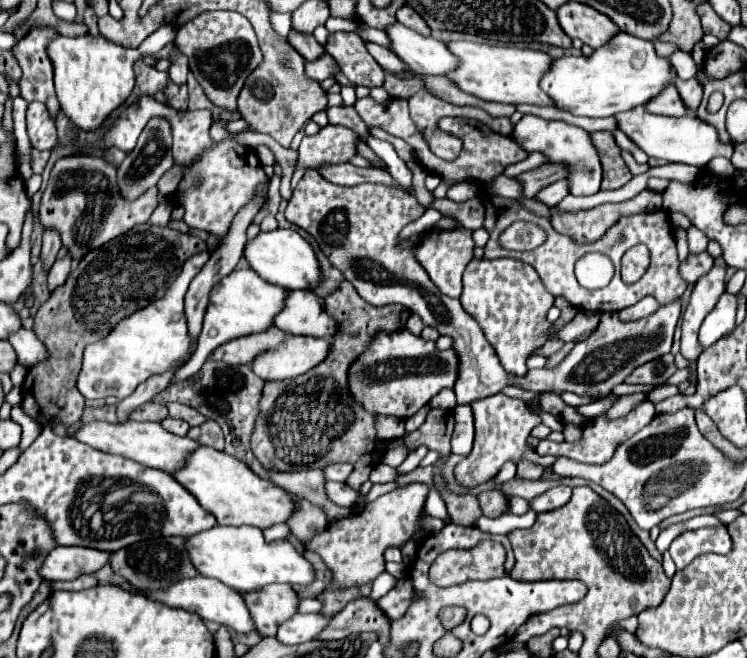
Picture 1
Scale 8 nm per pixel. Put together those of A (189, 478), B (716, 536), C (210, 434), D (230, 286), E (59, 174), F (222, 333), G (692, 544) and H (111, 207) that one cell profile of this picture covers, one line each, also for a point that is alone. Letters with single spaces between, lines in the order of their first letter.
A
B G
C
D F
E H

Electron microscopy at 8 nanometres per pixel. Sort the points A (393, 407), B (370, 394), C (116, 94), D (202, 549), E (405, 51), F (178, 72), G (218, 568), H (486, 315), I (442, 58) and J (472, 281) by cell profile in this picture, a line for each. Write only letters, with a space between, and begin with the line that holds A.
A B
C
D G
E I
F
H J

